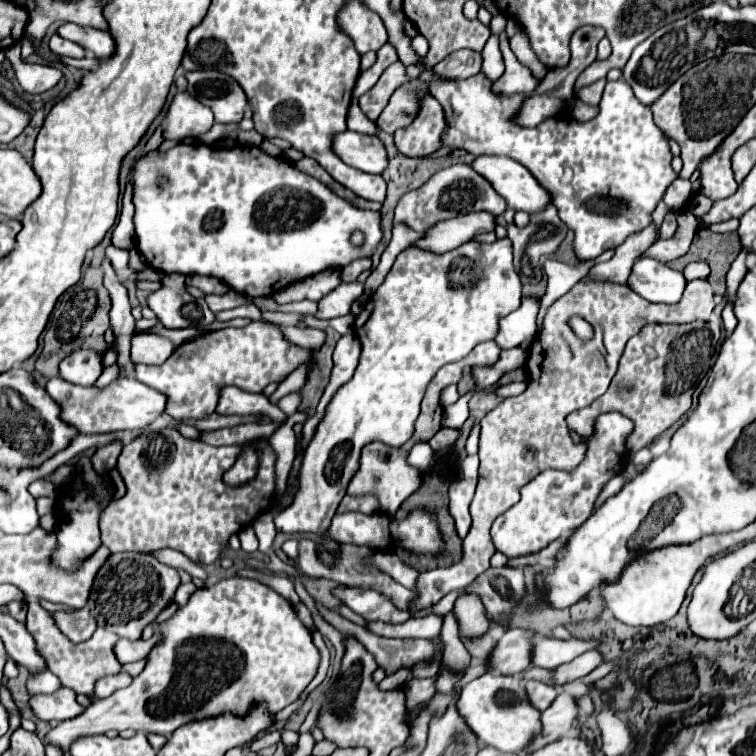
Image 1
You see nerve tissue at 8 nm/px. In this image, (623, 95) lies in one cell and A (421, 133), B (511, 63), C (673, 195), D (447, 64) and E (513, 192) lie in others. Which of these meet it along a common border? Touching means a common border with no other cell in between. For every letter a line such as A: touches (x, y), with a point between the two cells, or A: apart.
A: touches (443, 114)
B: touches (506, 94)
C: touches (668, 188)
D: touches (452, 79)
E: touches (524, 167)

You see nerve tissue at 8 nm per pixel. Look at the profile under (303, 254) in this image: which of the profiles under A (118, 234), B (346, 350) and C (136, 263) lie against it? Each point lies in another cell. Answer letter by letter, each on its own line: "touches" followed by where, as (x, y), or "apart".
A: touches (134, 214)
B: apart
C: touches (142, 255)

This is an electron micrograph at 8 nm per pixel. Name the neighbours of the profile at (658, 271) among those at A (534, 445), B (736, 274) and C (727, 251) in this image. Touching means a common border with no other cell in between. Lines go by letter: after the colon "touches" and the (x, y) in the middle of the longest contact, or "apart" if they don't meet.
A: touches (656, 302)
B: apart
C: touches (672, 267)

